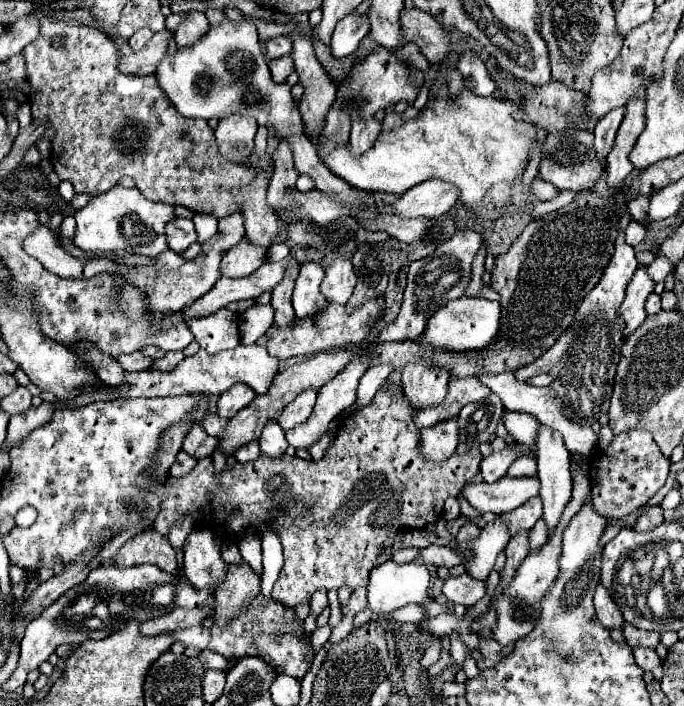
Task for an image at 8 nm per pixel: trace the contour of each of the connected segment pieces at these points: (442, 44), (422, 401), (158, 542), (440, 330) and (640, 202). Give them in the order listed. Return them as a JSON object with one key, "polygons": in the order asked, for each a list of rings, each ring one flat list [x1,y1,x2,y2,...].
{"polygons":[[[402,8,400,26,404,40,416,44,428,62,444,62,446,54,450,54,448,32,444,32,428,12]],[[416,360,416,364,406,364,402,370,402,388,404,398,416,408,438,406,446,398,448,390,448,372,442,368,432,368,424,360]],[[144,530,142,534,124,542,124,546,112,558,112,564,118,568,130,568,136,564,154,564,164,572,170,574,178,572,174,548,156,530]],[[456,298,450,300,446,306,438,308,426,322,426,328,422,336,418,338,420,344,432,346,436,350,454,350,454,352,464,352,464,350,474,350,474,348,484,348,492,340,496,340,500,328,500,304,490,302,484,298]],[[642,196,642,198,634,198,634,200,630,200,630,202,628,202,628,212,630,212,630,216,632,216,636,222,644,224,646,228,650,226,650,222,646,220,648,204,650,204,650,200,648,200,646,196]]]}

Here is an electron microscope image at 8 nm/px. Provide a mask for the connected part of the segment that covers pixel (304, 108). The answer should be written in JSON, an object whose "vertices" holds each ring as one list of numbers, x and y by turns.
{"vertices":[[300,34,300,40,292,40,292,56,300,84,304,86,299,111,304,120,306,134,314,138,314,130,324,124,324,116,336,100,336,86,320,66,314,48,306,36]]}

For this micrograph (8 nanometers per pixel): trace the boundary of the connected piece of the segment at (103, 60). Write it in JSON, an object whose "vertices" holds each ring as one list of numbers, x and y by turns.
{"vertices":[[52,8,40,10,40,36,30,42,22,54,26,58,28,82,38,92,32,100,34,122,44,122,56,130,52,138,52,166,60,180,74,184,76,194,102,194,108,192,122,176,130,176,136,188,154,202,182,204,194,212,212,214,216,218,240,212,238,198,232,196,234,188,242,188,256,180,252,166,224,160,216,148,214,132,204,120,180,116,164,90,158,86,156,76,124,76,118,70,120,50,116,42,102,30,84,24,64,24,50,16]]}

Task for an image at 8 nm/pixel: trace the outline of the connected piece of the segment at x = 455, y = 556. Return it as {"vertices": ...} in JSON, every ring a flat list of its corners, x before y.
{"vertices":[[428,546,420,550,420,556,426,564,434,564,436,567,450,569,462,564,462,556,452,546]]}

